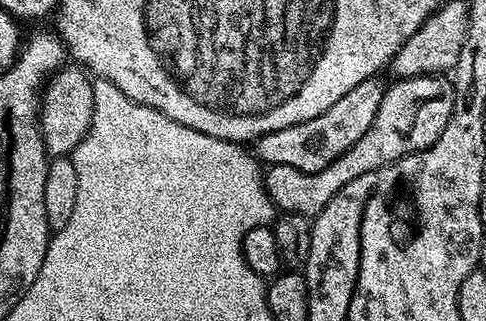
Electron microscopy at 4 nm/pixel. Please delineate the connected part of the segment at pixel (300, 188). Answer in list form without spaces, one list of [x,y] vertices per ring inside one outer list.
[[[427,74],[417,78],[402,78],[391,83],[384,91],[382,104],[378,104],[378,112],[374,116],[374,124],[366,128],[366,136],[358,140],[338,160],[334,160],[322,172],[302,172],[298,168],[290,168],[286,164],[268,166],[263,171],[264,187],[270,196],[273,207],[285,214],[307,214],[315,216],[350,180],[358,180],[358,176],[366,176],[366,172],[374,172],[378,168],[397,162],[408,154],[418,154],[430,148],[438,136],[442,136],[442,128],[450,120],[454,112],[454,88],[447,77],[438,74]]]

